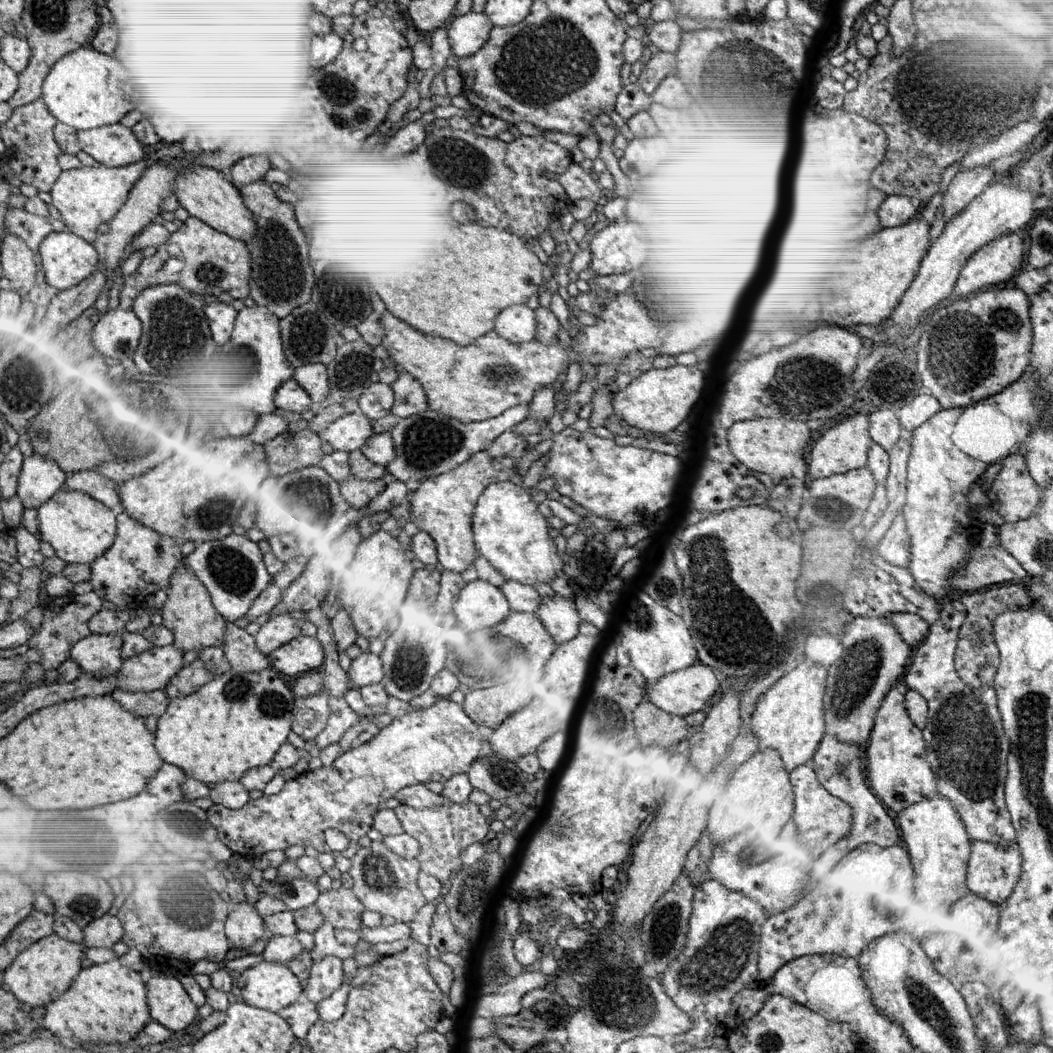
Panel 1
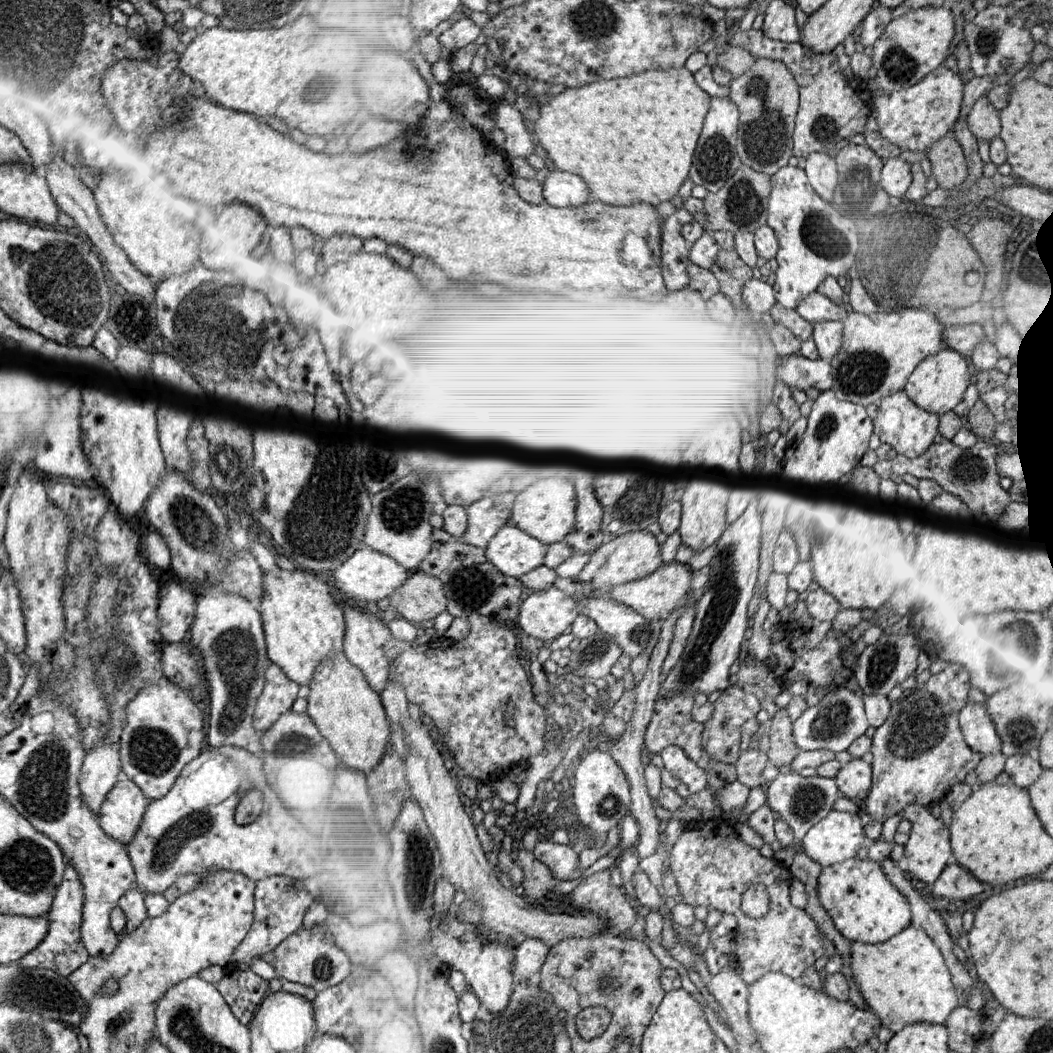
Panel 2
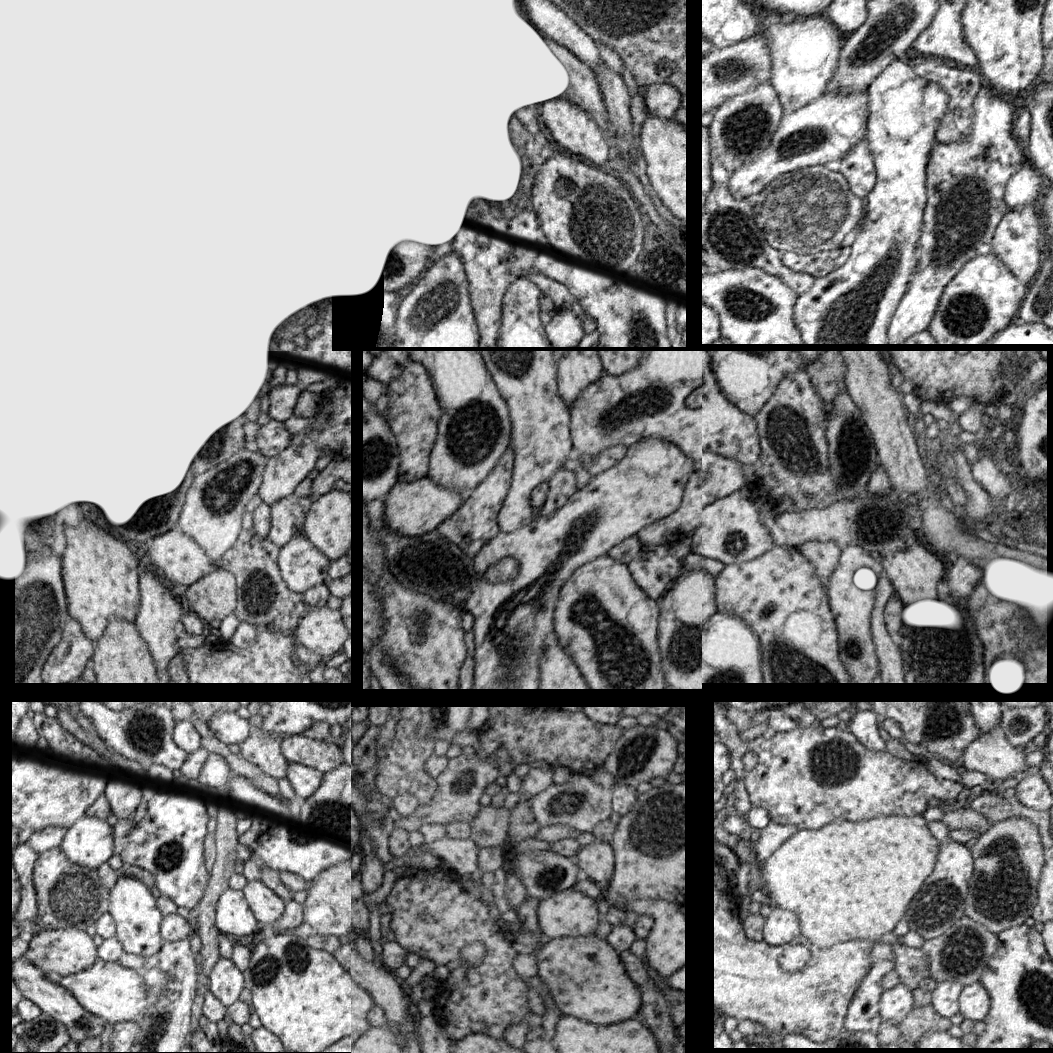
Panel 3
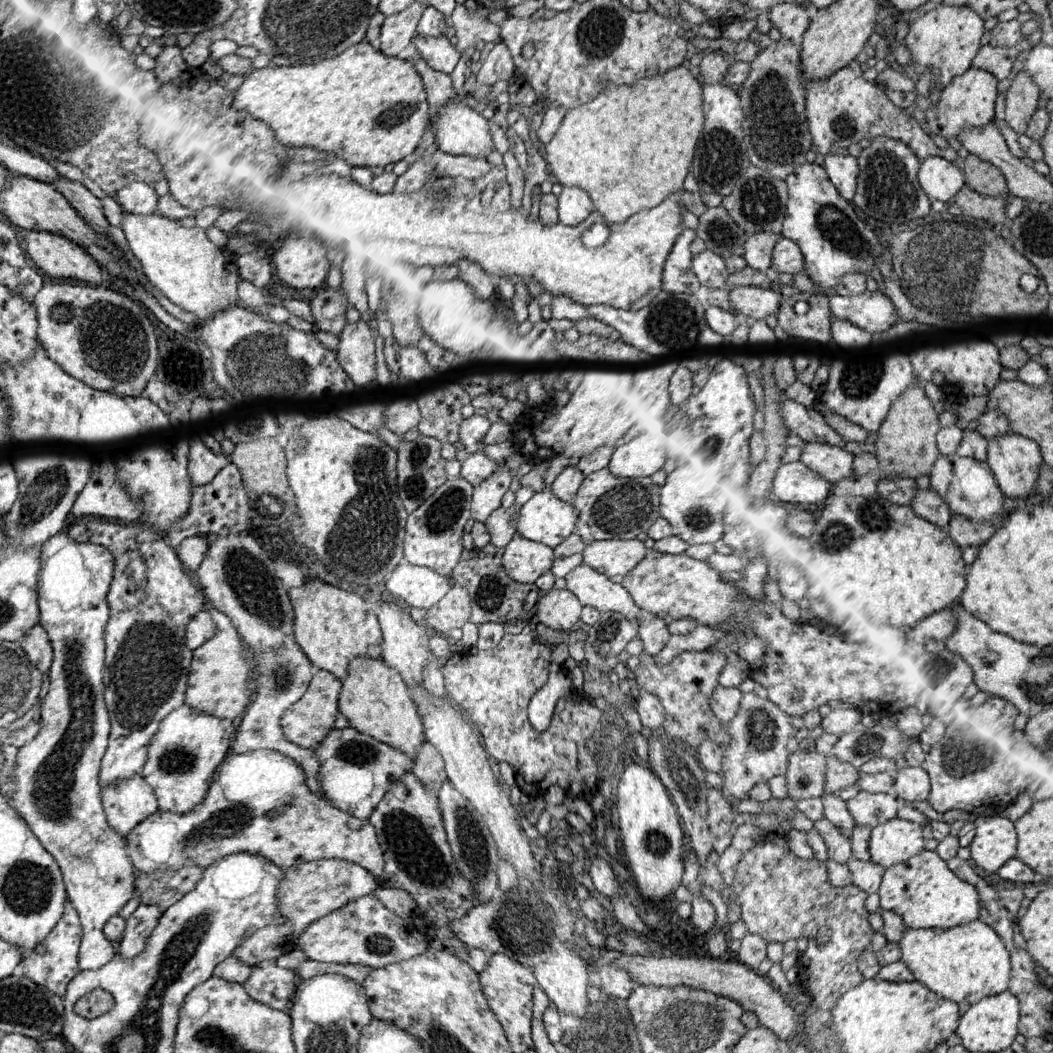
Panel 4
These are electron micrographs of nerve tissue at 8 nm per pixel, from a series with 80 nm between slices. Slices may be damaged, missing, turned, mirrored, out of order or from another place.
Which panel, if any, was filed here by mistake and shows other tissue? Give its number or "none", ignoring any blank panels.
none

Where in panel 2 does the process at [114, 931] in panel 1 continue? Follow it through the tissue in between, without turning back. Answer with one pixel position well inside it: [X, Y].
[977, 730]

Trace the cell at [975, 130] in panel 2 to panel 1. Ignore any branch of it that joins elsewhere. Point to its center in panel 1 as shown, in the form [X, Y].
[17, 261]

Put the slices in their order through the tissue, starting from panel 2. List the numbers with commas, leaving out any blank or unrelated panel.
2, 3, 4, 1

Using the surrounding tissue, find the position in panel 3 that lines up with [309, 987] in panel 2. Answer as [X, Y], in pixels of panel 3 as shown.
[717, 562]

